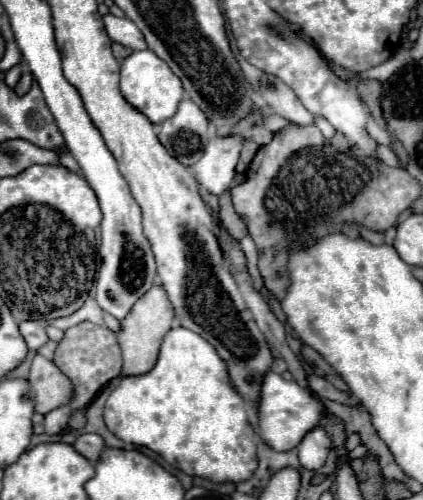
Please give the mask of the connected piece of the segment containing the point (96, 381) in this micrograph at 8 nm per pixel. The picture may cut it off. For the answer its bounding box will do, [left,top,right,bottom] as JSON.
[45,321,121,435]

